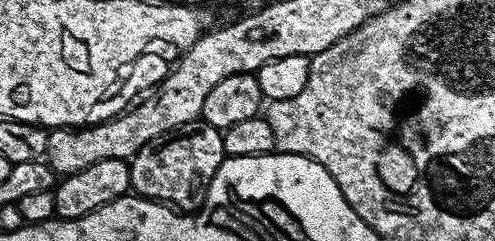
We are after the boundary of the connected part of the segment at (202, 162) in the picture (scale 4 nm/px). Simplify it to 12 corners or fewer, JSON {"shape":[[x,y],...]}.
{"shape":[[202,119],[141,147],[131,189],[195,211],[225,160]]}

